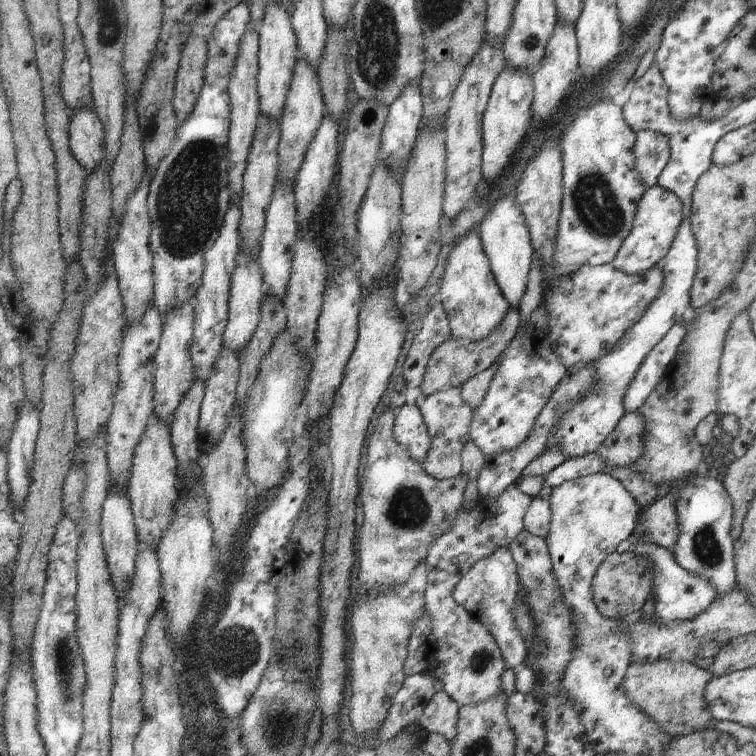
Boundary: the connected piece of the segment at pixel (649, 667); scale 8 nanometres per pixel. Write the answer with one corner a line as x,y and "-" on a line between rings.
658,660
652,663
630,663
623,680
623,690
629,700
650,719
653,719
659,728
669,737
675,738
702,728
709,729
712,716
709,714
703,696
703,689
710,679
710,672
705,665
697,663
667,662

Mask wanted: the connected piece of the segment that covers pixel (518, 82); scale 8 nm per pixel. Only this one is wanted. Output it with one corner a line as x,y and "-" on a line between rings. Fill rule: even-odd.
507,67
495,84
491,104
485,116
485,150
483,150
483,176
493,182
511,164
517,148
527,136
527,128
533,118
533,78
526,71

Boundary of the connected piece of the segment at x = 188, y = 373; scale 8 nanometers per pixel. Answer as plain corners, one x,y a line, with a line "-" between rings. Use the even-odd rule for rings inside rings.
194,297
175,311
165,317
162,344
155,355
157,368
154,372
154,397
155,397
155,418
162,419
170,428
174,414
178,411
179,405
191,390
196,381
194,371
194,360
192,359
192,344
194,342
194,306
197,299

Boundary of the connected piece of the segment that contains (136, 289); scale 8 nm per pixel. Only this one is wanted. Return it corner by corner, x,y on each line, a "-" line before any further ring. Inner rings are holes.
145,172
138,191
130,198
121,230
113,244
114,263
120,282
120,289
126,304
126,321
129,325
142,322
155,300
154,252
150,247
152,220
148,208
148,196
153,177

